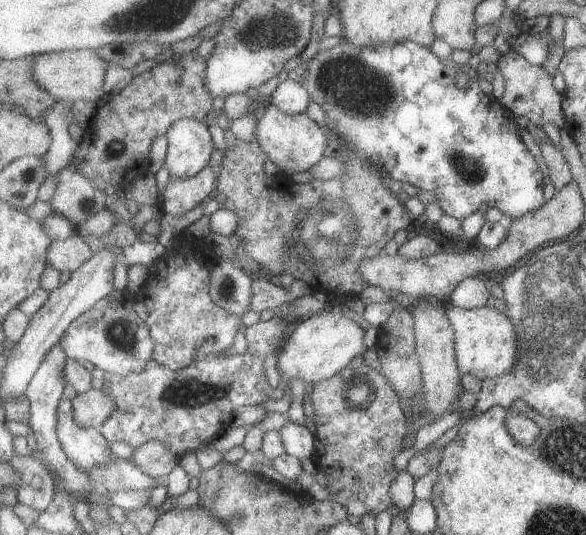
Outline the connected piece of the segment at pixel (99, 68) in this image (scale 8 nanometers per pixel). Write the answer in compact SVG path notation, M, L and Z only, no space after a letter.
M95 49L79 51L56 51L36 56L35 81L58 100L74 102L82 99L99 104L103 95L105 80L112 65Z

